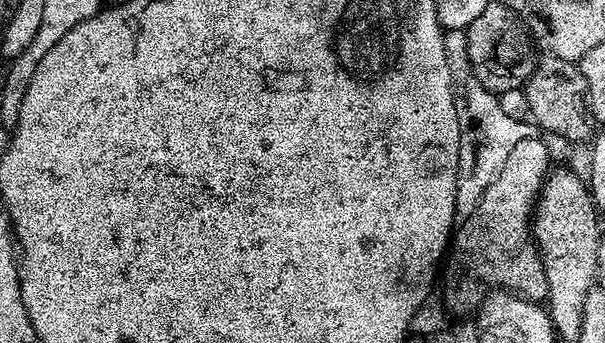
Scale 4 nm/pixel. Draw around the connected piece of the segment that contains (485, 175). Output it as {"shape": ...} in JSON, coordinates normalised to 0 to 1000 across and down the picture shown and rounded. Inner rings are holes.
{"shape":[[[737,87],[732,96],[732,120],[736,122],[736,169],[742,181],[742,216],[752,248],[752,318],[755,321],[755,356],[759,359],[759,469],[755,472],[755,507],[752,510],[755,519],[752,627],[759,636],[769,636],[775,624],[782,624],[782,612],[788,612],[788,601],[798,583],[802,554],[808,554],[815,519],[821,519],[821,507],[828,507],[835,469],[840,466],[841,446],[855,429],[855,414],[873,405],[879,394],[879,364],[836,338],[828,321],[823,277],[802,262],[802,251],[795,251],[795,239],[788,239],[788,227],[782,216],[782,181],[775,181],[775,122],[772,120],[770,90]]]}

